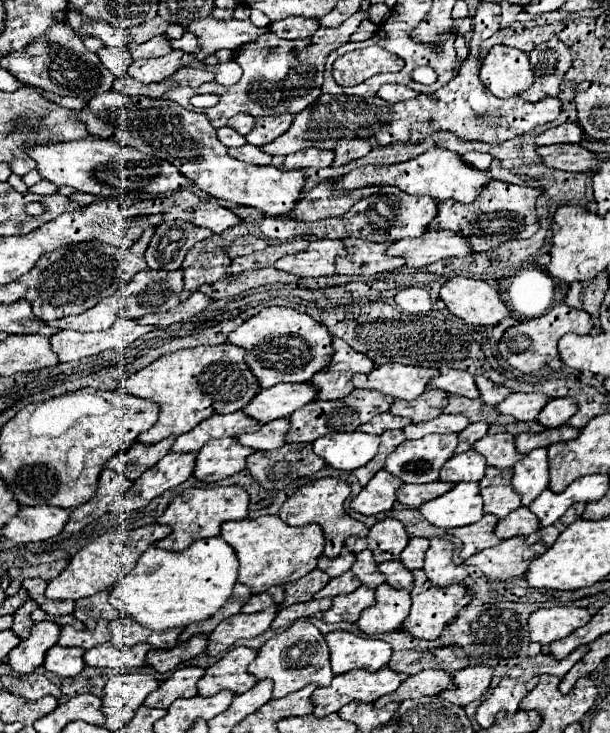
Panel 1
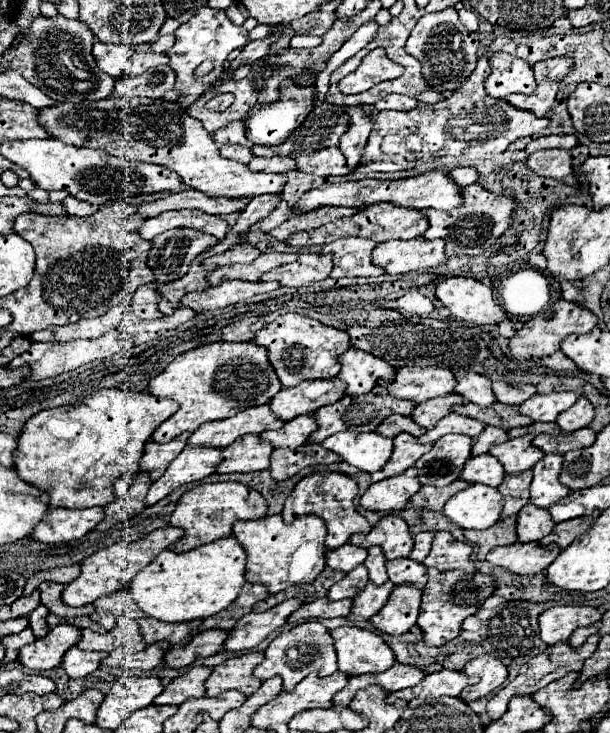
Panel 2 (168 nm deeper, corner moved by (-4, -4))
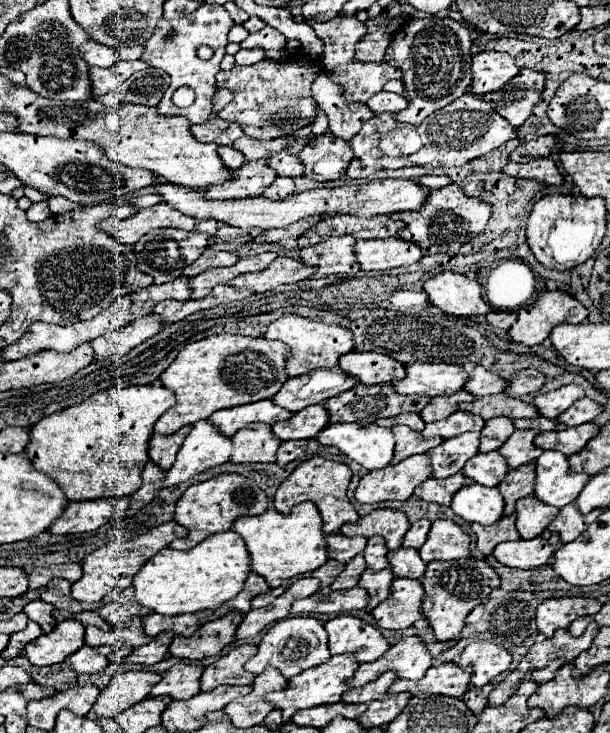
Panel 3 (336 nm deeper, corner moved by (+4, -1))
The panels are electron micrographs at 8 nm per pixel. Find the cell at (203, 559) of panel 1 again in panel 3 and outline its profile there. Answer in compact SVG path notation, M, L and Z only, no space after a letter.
M224 531L206 537L202 543L188 551L174 551L170 547L158 551L154 557L150 557L142 569L134 575L132 587L134 597L140 605L152 609L160 615L182 615L182 613L196 613L204 609L218 609L224 601L236 597L242 591L242 585L250 573L250 555L246 551L246 545L242 537L236 531Z

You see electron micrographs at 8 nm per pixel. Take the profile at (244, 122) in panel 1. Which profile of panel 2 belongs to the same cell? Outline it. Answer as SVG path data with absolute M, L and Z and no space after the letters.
M242 120L230 122L228 126L214 132L214 140L216 140L216 144L240 144L240 146L252 148L252 142L246 138L246 128L244 128Z

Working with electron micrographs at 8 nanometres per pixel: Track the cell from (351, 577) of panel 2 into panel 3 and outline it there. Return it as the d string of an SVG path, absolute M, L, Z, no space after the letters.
M356 555L352 561L346 563L344 571L340 573L340 577L334 579L334 583L330 585L332 591L342 591L342 589L352 589L356 587L362 571L366 569L366 563L364 563L364 557L362 555Z

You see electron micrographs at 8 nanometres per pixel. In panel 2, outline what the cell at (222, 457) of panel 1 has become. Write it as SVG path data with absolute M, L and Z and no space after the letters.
M246 434L224 448L222 464L216 468L218 474L230 472L256 472L270 468L270 454L274 446L262 440L258 434Z

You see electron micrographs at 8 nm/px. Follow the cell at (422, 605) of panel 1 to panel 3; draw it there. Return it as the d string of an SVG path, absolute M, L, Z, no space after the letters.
M458 559L458 561L430 561L426 565L426 573L422 577L424 599L422 613L428 619L434 637L438 641L456 639L464 627L466 615L480 603L484 603L492 589L500 585L500 577L494 573L490 565L478 559Z

